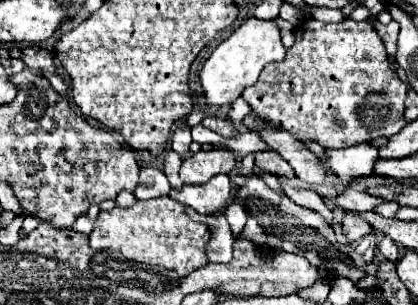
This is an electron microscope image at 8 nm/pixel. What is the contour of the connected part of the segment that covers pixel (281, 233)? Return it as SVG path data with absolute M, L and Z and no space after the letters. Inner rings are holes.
M249 176L245 180L245 184L237 192L237 200L241 202L241 206L247 212L247 224L239 238L249 238L255 244L267 244L267 246L303 256L313 266L315 266L315 260L325 260L327 268L331 268L333 272L337 272L341 276L351 278L353 282L357 282L359 278L365 276L363 268L365 268L365 264L369 264L373 260L373 252L377 246L375 234L367 234L361 240L343 246L337 242L333 228L327 226L325 220L317 212L293 204L285 194L271 190L261 178L255 178L255 176Z

